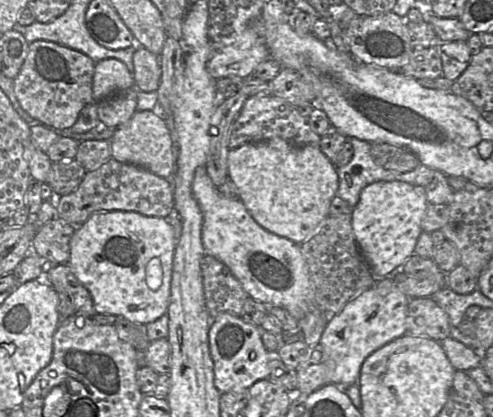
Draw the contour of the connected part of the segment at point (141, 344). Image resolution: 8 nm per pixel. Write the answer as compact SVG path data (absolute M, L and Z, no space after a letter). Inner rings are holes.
M97 313L92 317L100 325L113 325L119 337L130 344L135 352L138 368L147 367L146 352L150 344L146 325L134 323L122 316Z

